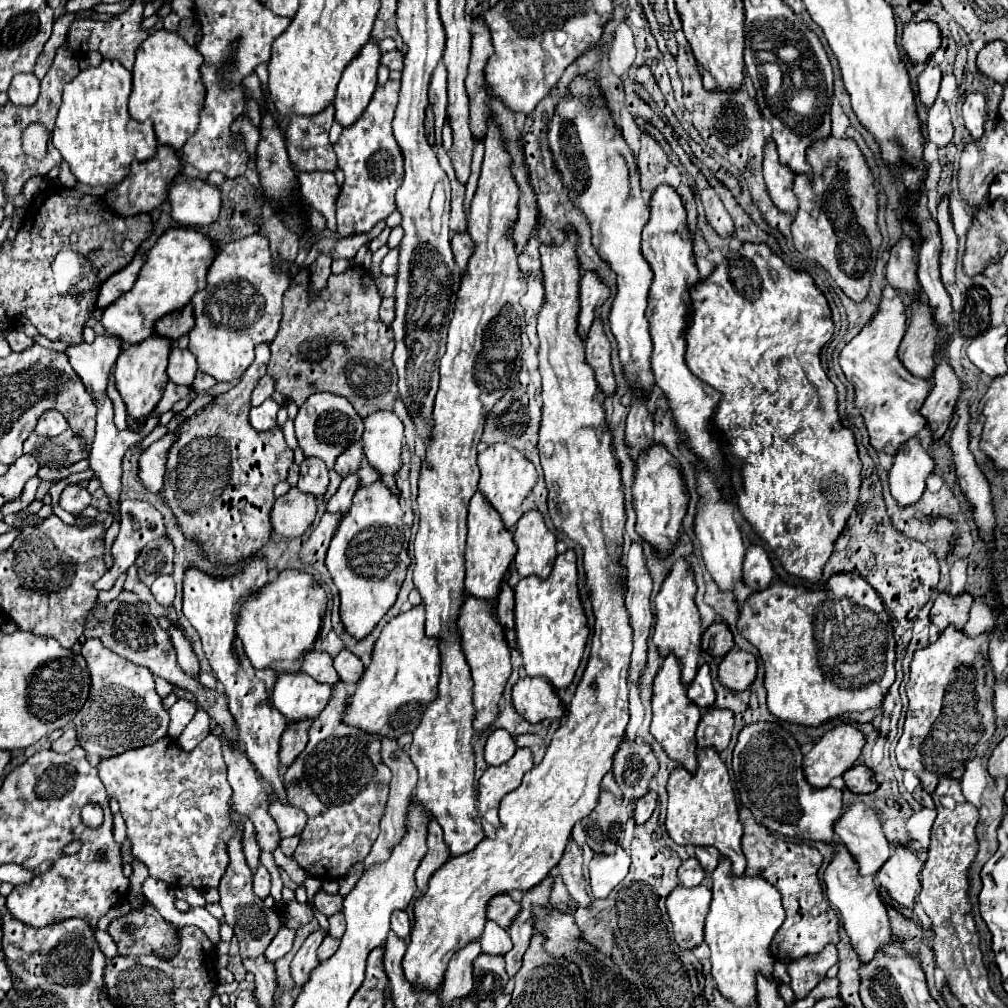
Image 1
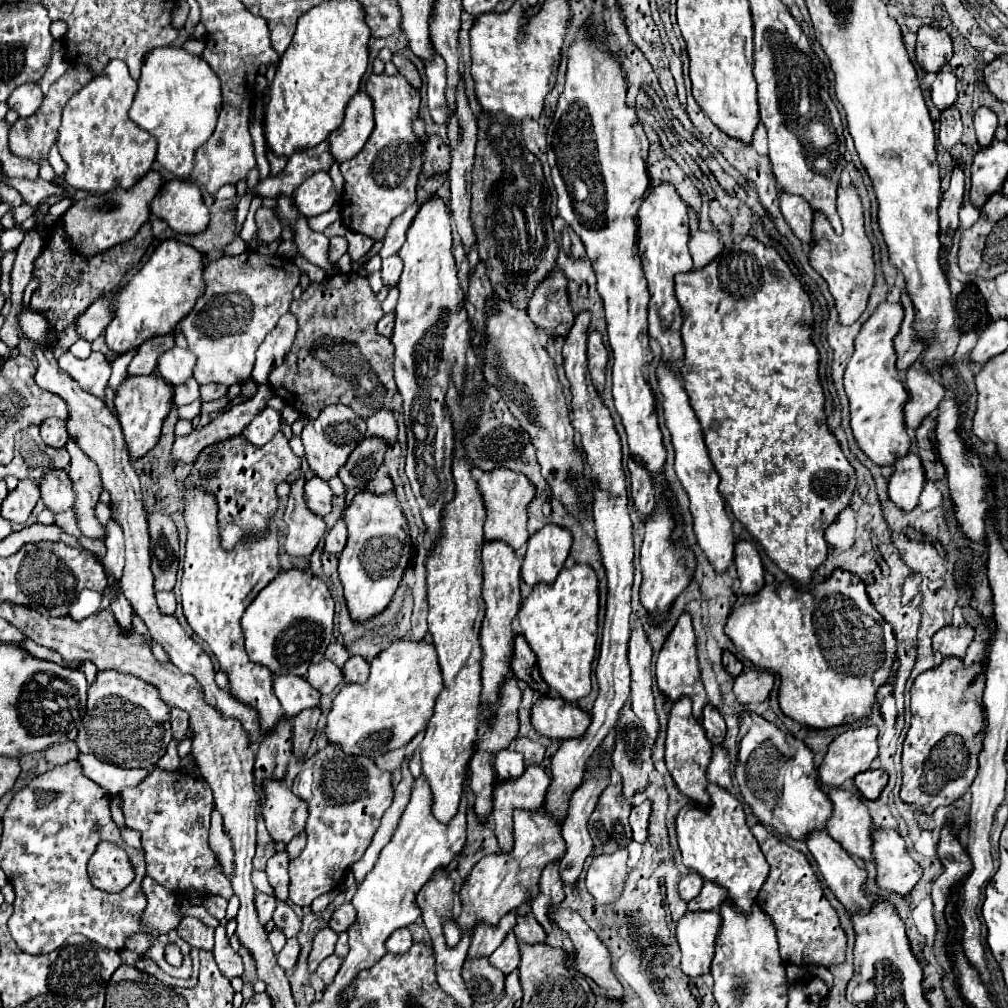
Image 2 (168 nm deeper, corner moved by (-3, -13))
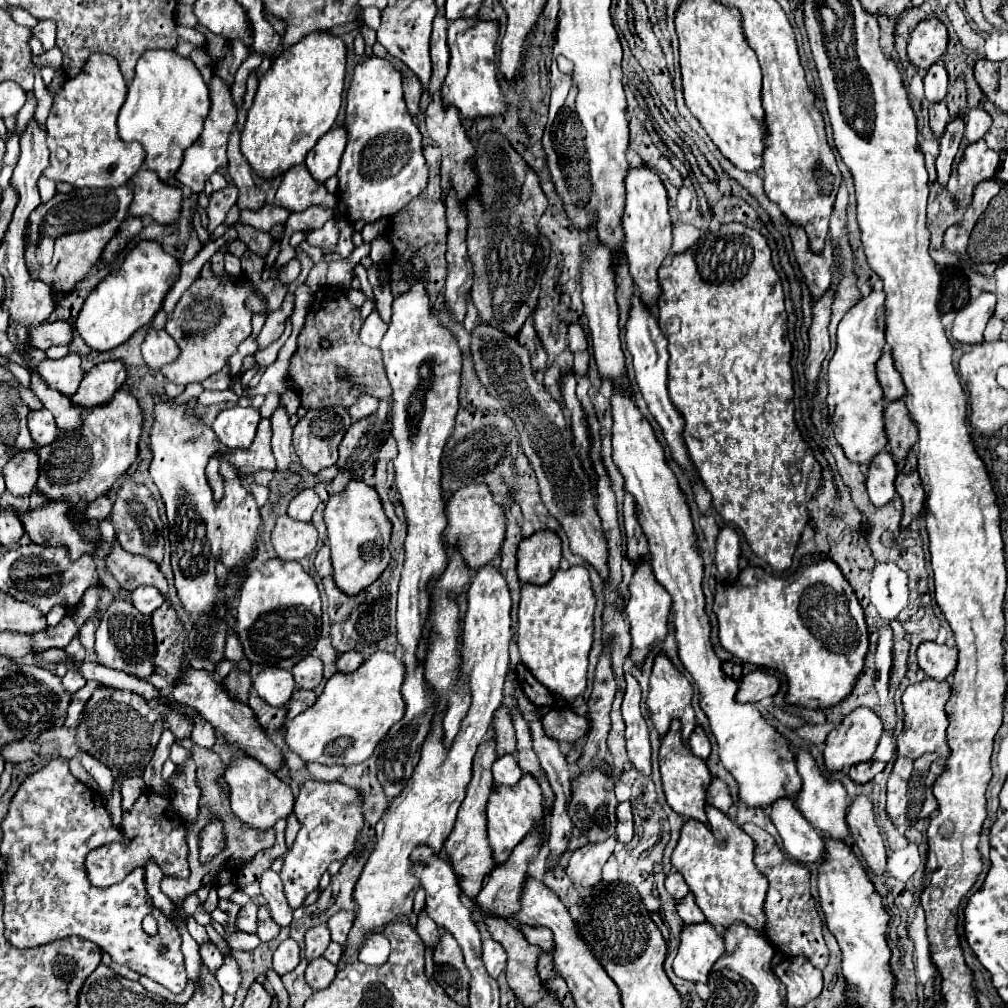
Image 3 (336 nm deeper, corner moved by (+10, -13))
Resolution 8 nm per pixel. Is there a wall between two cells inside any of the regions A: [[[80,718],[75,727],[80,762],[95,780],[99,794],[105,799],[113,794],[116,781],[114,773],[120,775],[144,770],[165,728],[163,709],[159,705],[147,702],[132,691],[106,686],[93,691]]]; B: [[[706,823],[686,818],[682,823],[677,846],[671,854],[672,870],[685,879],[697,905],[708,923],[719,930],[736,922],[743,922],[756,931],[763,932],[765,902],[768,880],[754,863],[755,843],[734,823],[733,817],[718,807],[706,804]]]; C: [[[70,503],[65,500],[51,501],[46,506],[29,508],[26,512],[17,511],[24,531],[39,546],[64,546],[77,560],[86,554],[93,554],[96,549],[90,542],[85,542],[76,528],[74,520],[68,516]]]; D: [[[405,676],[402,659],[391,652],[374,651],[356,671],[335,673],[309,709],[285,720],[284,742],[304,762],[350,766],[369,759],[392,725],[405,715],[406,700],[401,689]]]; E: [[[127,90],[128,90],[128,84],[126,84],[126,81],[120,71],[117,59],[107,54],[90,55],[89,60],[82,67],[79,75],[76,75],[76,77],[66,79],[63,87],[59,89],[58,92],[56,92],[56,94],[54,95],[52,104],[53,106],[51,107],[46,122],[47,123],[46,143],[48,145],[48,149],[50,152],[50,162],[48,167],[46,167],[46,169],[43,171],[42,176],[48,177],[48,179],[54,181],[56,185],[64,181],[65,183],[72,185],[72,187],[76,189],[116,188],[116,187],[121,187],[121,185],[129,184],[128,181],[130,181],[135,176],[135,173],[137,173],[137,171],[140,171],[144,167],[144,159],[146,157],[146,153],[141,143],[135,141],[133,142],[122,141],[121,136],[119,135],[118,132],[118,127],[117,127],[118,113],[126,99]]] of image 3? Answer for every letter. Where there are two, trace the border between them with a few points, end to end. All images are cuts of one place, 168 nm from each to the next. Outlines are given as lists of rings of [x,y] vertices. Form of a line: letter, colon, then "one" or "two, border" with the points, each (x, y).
A: two, border (80, 752), (84, 751), (90, 754), (114, 772)
B: one
C: one
D: one
E: one

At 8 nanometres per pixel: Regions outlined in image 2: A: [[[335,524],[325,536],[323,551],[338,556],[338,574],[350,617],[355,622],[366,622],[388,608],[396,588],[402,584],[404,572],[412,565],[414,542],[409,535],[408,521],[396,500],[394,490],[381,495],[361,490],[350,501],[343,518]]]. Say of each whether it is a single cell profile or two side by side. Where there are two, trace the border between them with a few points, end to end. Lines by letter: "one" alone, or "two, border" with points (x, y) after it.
A: two, border (343, 518), (346, 527), (346, 541), (338, 556)

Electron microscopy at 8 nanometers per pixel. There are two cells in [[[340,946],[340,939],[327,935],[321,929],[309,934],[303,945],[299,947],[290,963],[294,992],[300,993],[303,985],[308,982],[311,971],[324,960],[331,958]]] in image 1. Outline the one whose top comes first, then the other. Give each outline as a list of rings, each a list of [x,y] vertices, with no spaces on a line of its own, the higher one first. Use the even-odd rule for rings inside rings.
[[[321,929],[309,934],[303,945],[299,947],[295,957],[290,963],[291,977],[294,982],[294,992],[300,993],[303,985],[308,982],[311,971],[320,964],[318,960],[318,948],[323,939],[326,938],[326,932]]]
[[[326,935],[326,938],[323,939],[323,943],[321,943],[318,948],[318,960],[320,960],[320,962],[328,960],[328,958],[331,958],[331,956],[337,952],[339,946],[340,939]]]

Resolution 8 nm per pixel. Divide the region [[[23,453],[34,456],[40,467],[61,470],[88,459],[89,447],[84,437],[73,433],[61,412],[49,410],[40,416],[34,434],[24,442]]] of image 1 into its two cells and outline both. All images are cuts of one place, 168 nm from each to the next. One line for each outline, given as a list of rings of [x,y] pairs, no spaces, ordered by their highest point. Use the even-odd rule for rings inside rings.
[[[49,410],[40,416],[34,433],[39,437],[54,438],[54,436],[59,436],[65,432],[67,428],[69,425],[65,416],[57,410]]]
[[[67,428],[54,438],[31,434],[23,444],[23,453],[34,456],[40,467],[49,466],[53,470],[61,470],[79,460],[88,459],[89,447],[84,437]]]

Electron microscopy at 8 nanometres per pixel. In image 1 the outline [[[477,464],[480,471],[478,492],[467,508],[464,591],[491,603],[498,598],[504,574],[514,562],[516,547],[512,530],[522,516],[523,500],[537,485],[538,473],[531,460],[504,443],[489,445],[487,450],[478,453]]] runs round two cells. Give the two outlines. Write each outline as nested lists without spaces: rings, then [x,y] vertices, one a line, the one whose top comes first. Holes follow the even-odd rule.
[[[504,443],[489,445],[487,450],[478,453],[477,464],[480,471],[478,491],[483,492],[491,506],[499,512],[505,527],[513,530],[522,516],[521,504],[529,497],[533,487],[537,485],[538,473],[531,460],[523,456],[517,449]]]
[[[481,491],[475,492],[468,503],[467,511],[464,591],[474,598],[491,603],[498,598],[504,574],[514,562],[516,547],[512,530],[505,527],[501,515]]]

